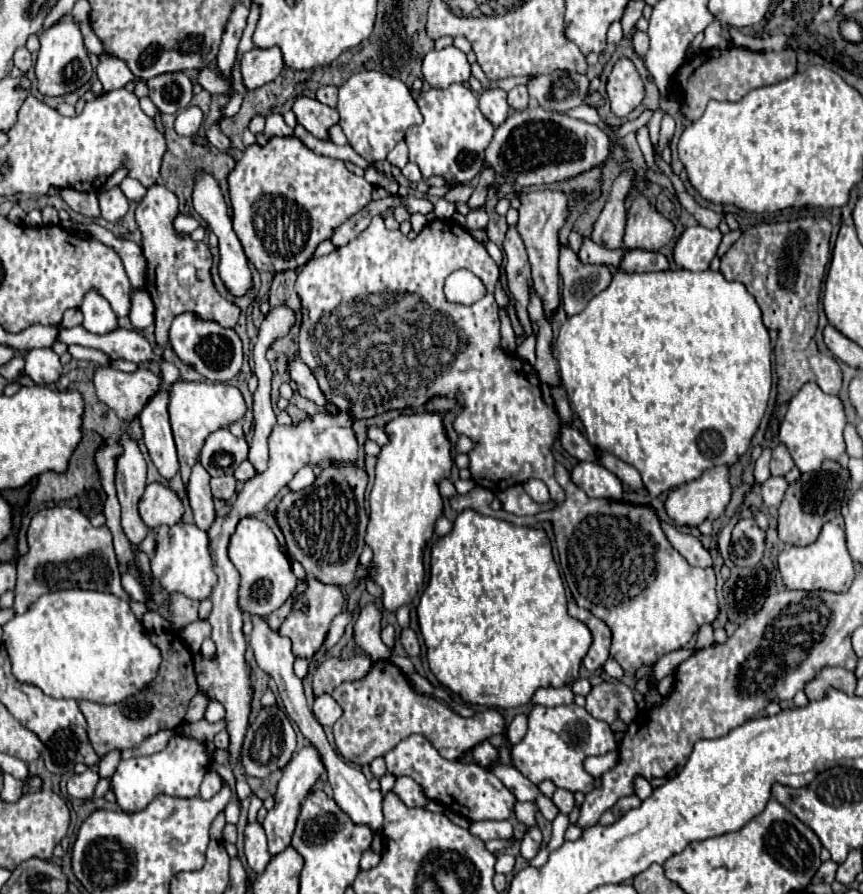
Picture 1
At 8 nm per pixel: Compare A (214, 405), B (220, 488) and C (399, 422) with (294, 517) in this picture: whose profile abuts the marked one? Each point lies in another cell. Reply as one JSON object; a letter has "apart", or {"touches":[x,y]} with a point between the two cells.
{"A":"apart","B":"apart","C":{"touches":[366,529]}}

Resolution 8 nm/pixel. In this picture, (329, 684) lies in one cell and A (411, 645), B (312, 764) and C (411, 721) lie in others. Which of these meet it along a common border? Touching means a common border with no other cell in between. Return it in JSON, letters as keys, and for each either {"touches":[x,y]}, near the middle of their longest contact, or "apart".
{"A":"apart","B":"apart","C":{"touches":[354,680]}}

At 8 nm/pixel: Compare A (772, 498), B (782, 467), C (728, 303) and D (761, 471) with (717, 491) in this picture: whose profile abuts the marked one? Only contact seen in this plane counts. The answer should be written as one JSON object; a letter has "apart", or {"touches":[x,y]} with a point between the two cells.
{"A":"apart","B":"apart","C":{"touches":[699,477]},"D":"apart"}

